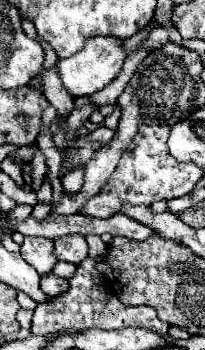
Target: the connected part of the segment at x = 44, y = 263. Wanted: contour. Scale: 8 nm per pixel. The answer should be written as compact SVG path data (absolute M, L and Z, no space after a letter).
M26 237L22 243L22 257L28 265L32 265L41 277L52 273L54 265L58 263L56 253L52 253L54 245L50 239L44 237Z

